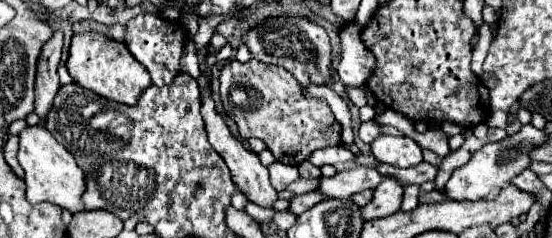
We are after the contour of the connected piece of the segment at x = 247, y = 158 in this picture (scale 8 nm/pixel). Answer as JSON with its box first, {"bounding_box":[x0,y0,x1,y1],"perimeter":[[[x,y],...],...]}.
{"bounding_box":[197,47,277,207],"perimeter":[[[201,47],[197,55],[199,55],[199,65],[201,65],[201,75],[197,79],[199,89],[201,89],[201,117],[205,121],[209,143],[227,161],[227,167],[231,169],[231,177],[235,177],[235,183],[239,185],[239,189],[243,189],[243,193],[247,195],[247,199],[253,201],[253,203],[257,203],[257,205],[261,205],[261,207],[273,207],[273,203],[277,199],[277,191],[269,183],[269,171],[267,171],[267,167],[261,165],[257,153],[253,153],[253,151],[249,151],[249,149],[243,147],[243,143],[231,133],[231,129],[225,123],[225,119],[215,111],[215,101],[213,101],[213,91],[211,91],[211,69],[203,67],[205,61],[207,61],[207,57],[209,57],[207,47]]]}

